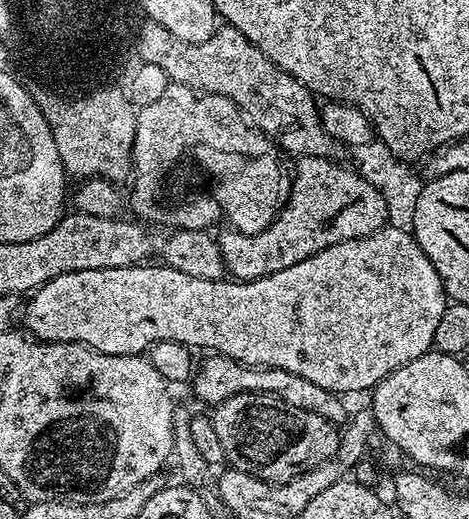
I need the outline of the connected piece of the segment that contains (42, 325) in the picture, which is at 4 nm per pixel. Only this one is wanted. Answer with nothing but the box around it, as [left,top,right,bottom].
[21,224,449,396]

